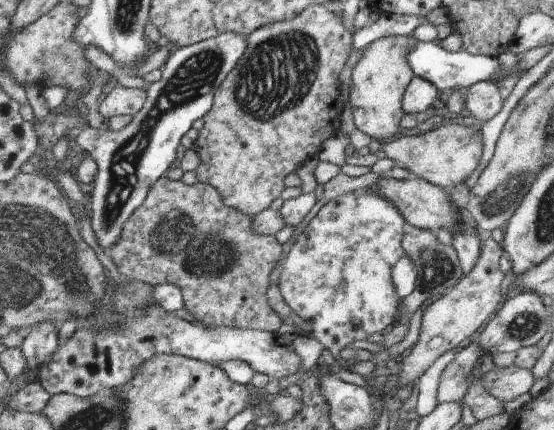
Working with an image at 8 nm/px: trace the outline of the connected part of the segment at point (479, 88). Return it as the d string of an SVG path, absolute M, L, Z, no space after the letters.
M476 82L464 91L464 104L470 111L472 118L478 122L486 122L498 115L502 109L502 95L498 86L492 82Z

